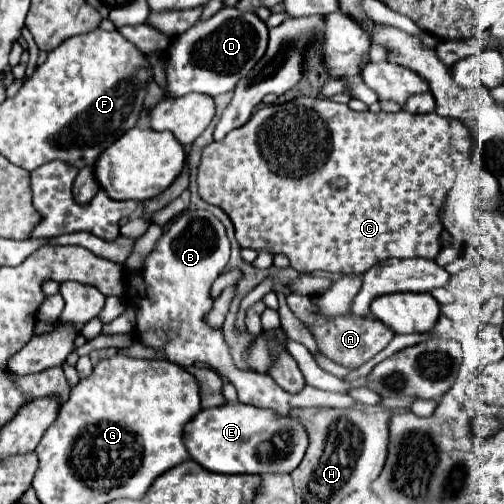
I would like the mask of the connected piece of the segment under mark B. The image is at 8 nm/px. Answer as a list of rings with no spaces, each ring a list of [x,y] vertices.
[[[185,212],[177,216],[167,234],[163,232],[157,248],[145,258],[143,270],[129,278],[127,302],[137,308],[137,338],[143,346],[163,354],[165,360],[183,368],[195,362],[209,364],[221,376],[227,376],[239,392],[239,402],[261,408],[273,408],[281,416],[287,416],[293,406],[331,406],[353,408],[357,402],[349,394],[325,392],[313,386],[305,386],[299,394],[285,392],[269,374],[239,370],[229,354],[221,328],[207,324],[207,314],[213,308],[211,284],[223,272],[229,260],[229,238],[223,224],[207,212],[203,218],[185,218]]]

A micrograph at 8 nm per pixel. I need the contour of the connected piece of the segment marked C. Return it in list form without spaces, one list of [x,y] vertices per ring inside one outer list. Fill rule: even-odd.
[[[295,98],[285,104],[271,104],[259,108],[249,122],[245,122],[241,128],[231,130],[221,142],[211,142],[209,146],[203,148],[203,158],[199,164],[199,174],[197,174],[197,186],[199,186],[199,196],[213,206],[219,206],[233,222],[235,226],[235,238],[241,248],[253,248],[257,252],[265,250],[273,256],[285,254],[291,262],[291,266],[301,272],[309,274],[315,270],[325,270],[325,272],[341,272],[341,274],[363,274],[371,266],[379,264],[381,260],[387,258],[435,258],[441,250],[441,212],[445,206],[445,198],[449,190],[453,188],[457,168],[461,168],[473,150],[473,134],[465,124],[451,120],[451,118],[441,118],[439,114],[409,114],[409,112],[353,112],[347,104],[337,104],[329,98]]]

